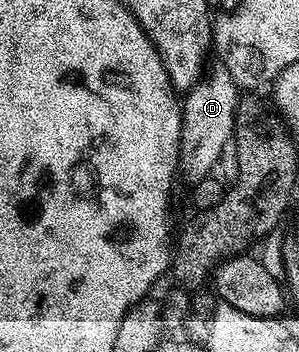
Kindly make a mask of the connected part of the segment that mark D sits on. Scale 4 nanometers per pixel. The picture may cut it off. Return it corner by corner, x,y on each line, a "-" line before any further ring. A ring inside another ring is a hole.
220,66
208,69
207,74
202,75
200,82
193,85
184,95
183,107
181,109
181,141
179,142
179,172
182,177
190,180
190,185
196,185
205,177
208,177
213,167
217,164
217,159
224,154
225,148
230,147
233,139
233,127
237,121
237,105
239,103
239,89
237,83
231,78
231,74

